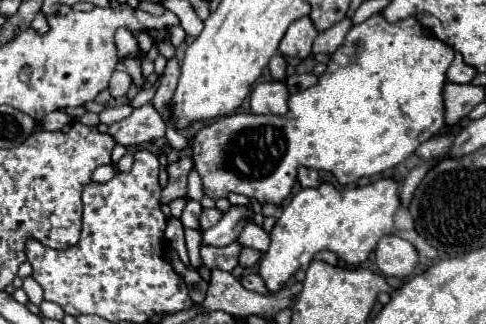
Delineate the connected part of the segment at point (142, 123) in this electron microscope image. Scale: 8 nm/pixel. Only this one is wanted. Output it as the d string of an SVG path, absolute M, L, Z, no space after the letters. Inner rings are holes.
M153 104L135 108L129 118L109 126L107 134L121 146L137 146L165 136L165 122Z

